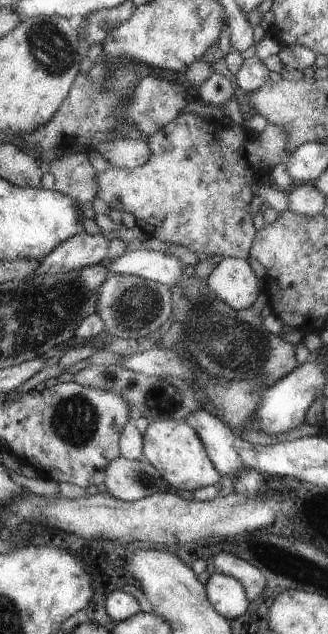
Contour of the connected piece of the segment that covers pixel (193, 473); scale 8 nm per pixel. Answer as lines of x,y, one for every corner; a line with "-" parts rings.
149,420
142,434
142,458
156,467
172,491
187,495
203,486
225,483
208,455
200,436
183,420

